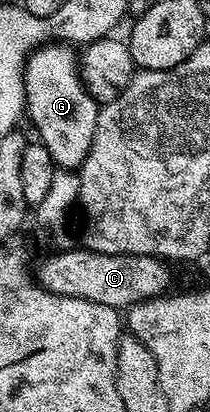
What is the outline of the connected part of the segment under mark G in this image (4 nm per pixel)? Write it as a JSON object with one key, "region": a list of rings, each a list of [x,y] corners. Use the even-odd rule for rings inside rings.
{"region":[[[46,44],[28,55],[25,63],[25,114],[37,129],[36,137],[47,148],[47,152],[51,152],[54,167],[66,166],[67,169],[76,171],[91,148],[91,140],[95,136],[99,102],[89,95],[89,90],[85,87],[88,85],[79,73],[79,58],[75,50],[73,54],[69,46],[53,45]]]}

